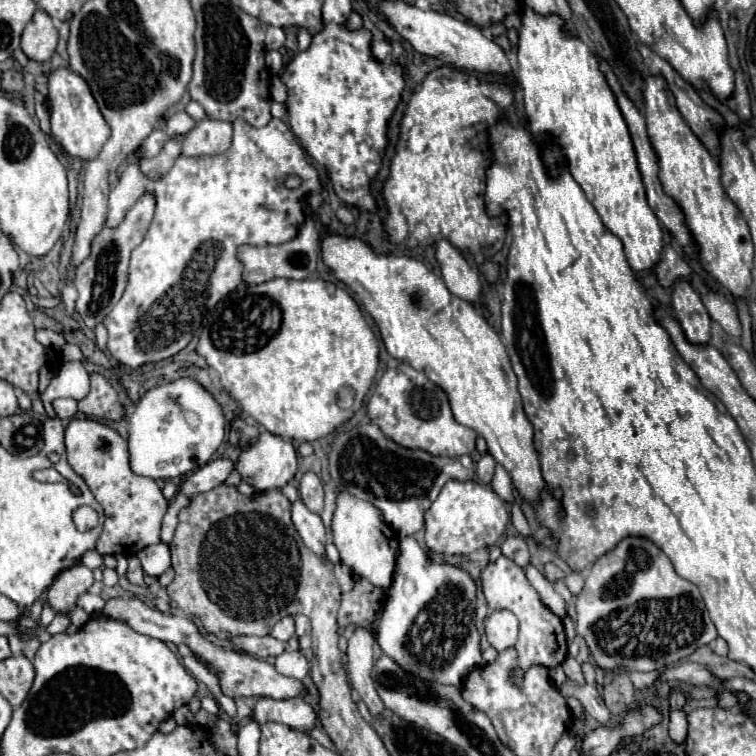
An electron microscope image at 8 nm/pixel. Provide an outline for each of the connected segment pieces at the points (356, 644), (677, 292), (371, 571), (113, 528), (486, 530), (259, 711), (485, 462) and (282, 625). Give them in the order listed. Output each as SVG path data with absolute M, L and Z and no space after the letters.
M355 631L349 639L347 649L347 669L349 669L349 681L353 689L361 695L365 705L369 707L373 717L381 717L385 705L381 697L375 691L373 679L371 679L371 667L373 667L373 643L375 637L371 631Z
M687 280L677 281L672 289L670 305L683 327L685 337L691 343L707 343L711 319L709 319L709 313L701 301L701 295Z
M339 493L337 509L333 515L333 543L341 555L341 561L359 577L369 579L373 585L381 589L389 589L393 581L395 561L399 555L399 539L395 531L383 521L379 509L363 499L355 499L353 495Z
M73 419L65 427L65 447L71 469L85 479L87 487L105 511L105 525L97 551L101 555L133 557L141 549L159 543L161 519L169 501L153 479L139 477L131 471L127 441L115 429L95 419Z
M450 480L425 513L425 543L429 551L437 555L469 555L481 547L495 545L507 523L509 513L505 501L499 499L490 485L474 481L460 484L457 480Z
M259 697L253 707L253 721L257 721L259 725L275 721L295 731L309 733L317 723L317 713L301 697L281 701L273 697Z
M483 455L481 461L475 467L477 481L487 481L489 483L493 479L493 471L495 471L495 459L491 455Z
M283 617L279 623L275 623L275 627L271 629L271 635L279 641L289 641L295 635L295 621L293 617Z

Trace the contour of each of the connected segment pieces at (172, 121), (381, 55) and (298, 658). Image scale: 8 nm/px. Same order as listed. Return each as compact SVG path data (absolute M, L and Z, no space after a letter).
M179 111L179 113L173 113L169 119L167 119L167 135L169 137L179 137L179 135L187 135L191 129L193 129L193 125L195 125L195 121L187 115L187 113L183 113L183 111Z
M373 41L373 55L379 61L385 61L391 53L391 43L389 41Z
M285 651L285 653L277 655L275 669L281 675L303 679L309 673L309 663L307 663L307 659L303 657L301 651Z

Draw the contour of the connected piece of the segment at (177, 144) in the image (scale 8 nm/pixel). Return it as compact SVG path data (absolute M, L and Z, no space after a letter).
M169 139L165 143L165 147L161 149L159 155L149 157L149 159L143 157L139 161L139 165L141 165L141 171L143 171L145 177L149 177L149 179L161 179L167 171L171 171L173 163L175 163L175 159L179 155L181 155L181 141L179 139Z

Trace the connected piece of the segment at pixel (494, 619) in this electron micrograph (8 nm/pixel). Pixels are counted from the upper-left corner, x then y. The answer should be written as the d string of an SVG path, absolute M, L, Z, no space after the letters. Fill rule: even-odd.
M493 611L485 619L485 635L491 647L497 651L503 651L507 647L513 647L517 641L517 619L511 615L511 611Z

